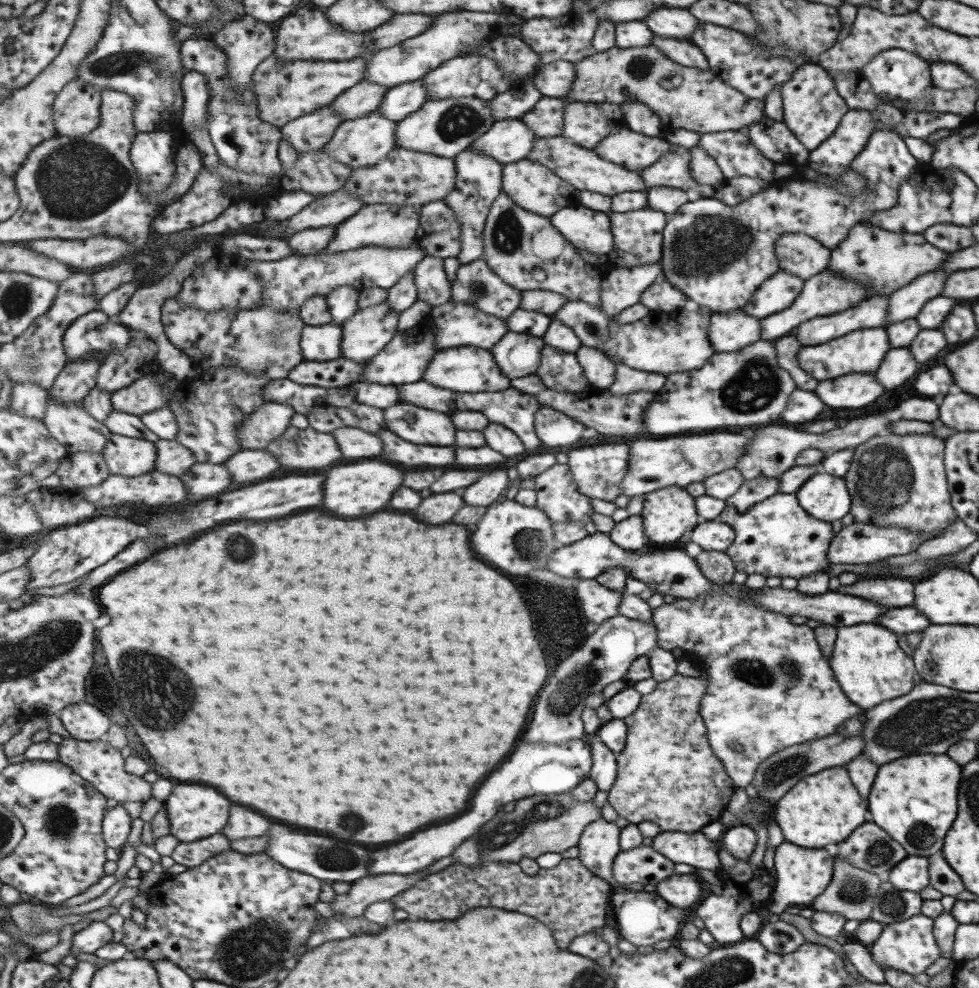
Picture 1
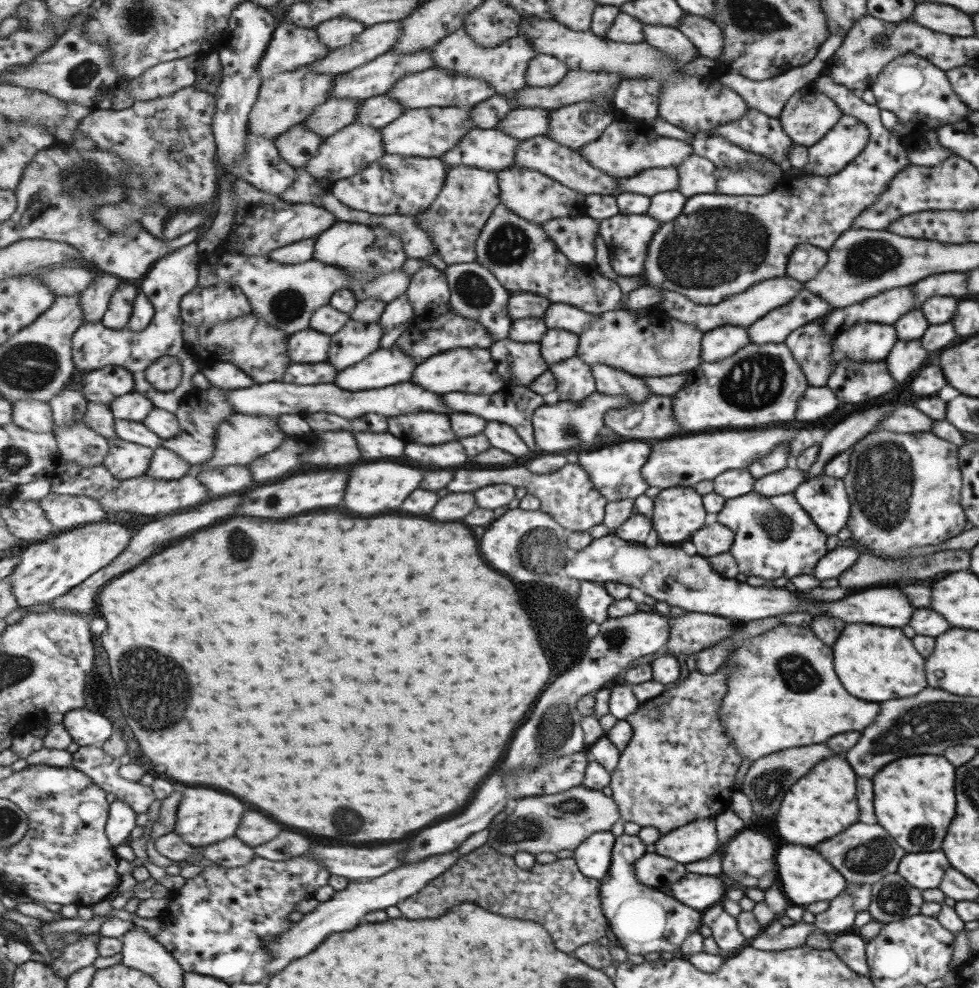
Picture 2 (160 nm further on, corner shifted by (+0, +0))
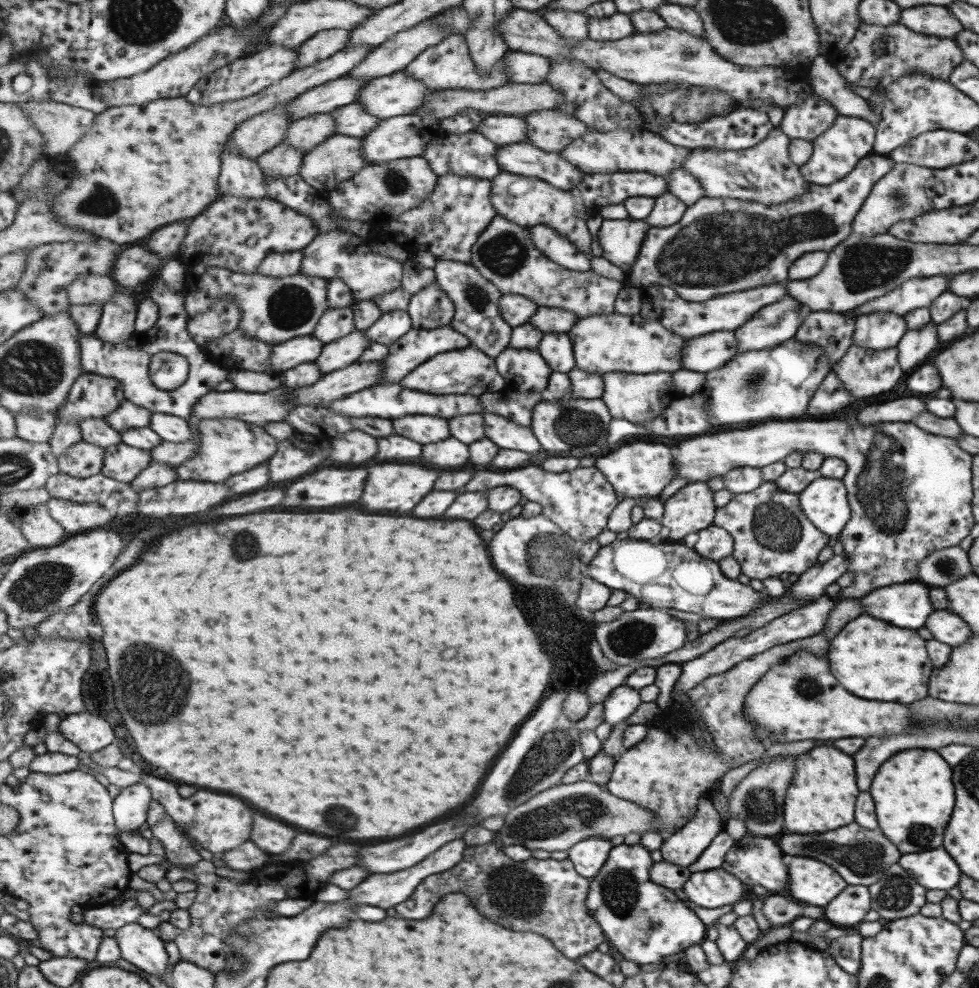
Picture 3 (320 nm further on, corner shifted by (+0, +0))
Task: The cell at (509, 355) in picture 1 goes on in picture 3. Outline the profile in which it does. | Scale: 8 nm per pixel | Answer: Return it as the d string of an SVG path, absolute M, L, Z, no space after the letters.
M507 348L497 358L497 366L513 388L541 393L548 388L553 373L549 363L535 350Z

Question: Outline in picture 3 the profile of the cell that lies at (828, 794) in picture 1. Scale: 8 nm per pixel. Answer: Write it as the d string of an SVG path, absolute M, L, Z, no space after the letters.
M815 746L796 756L793 778L785 792L783 820L787 832L811 834L827 832L839 826L853 822L853 804L857 796L855 778L853 778L853 760L831 746Z

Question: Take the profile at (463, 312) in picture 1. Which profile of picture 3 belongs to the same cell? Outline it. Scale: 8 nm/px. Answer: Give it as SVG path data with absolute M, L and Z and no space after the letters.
M452 324L441 328L421 328L419 332L409 331L405 338L391 346L391 352L385 360L385 374L381 376L379 384L397 384L419 364L441 352L467 348L467 342L471 342L471 338Z

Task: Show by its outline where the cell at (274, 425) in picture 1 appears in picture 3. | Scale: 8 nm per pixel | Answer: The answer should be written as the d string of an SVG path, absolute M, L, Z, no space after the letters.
M237 418L204 419L198 421L200 448L196 456L177 467L180 480L225 483L227 478L255 469L267 462L277 452L277 440L269 434L267 427L245 422Z

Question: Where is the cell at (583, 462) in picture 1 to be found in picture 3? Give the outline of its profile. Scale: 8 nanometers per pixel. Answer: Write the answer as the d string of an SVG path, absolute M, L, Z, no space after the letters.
M635 442L635 444L621 446L613 452L598 456L595 468L605 474L605 478L616 488L617 494L623 494L624 498L658 498L673 479L677 478L674 452L665 444Z

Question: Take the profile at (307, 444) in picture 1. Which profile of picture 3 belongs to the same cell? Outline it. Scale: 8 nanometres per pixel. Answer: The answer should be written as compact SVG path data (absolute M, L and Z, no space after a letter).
M349 432L335 438L331 458L335 462L367 462L377 456L377 438L365 432Z

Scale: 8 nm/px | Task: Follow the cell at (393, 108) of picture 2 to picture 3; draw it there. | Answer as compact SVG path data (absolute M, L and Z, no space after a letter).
M353 103L339 107L332 112L337 120L337 135L348 135L355 138L365 138L383 122L368 113L362 104Z

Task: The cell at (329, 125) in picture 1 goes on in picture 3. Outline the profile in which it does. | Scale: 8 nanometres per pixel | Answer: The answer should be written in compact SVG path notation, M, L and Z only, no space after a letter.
M281 143L273 150L266 152L257 160L264 172L264 176L270 178L289 178L300 174L304 165L304 150L300 150L291 143Z

